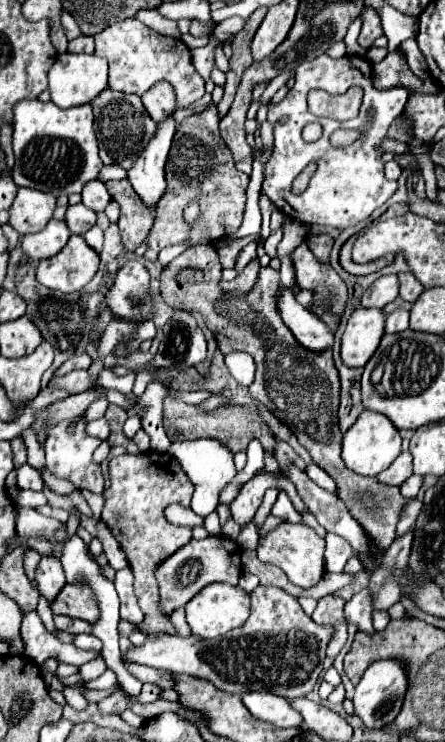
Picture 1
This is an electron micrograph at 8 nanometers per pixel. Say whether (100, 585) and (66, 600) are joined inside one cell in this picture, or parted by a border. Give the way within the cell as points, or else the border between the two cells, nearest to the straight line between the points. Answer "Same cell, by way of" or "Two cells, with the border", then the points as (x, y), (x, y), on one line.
Two cells, with the border (67, 584), (91, 589), (92, 594), (95, 596), (96, 604), (99, 606), (100, 615), (99, 618), (96, 618), (95, 622), (90, 624)

